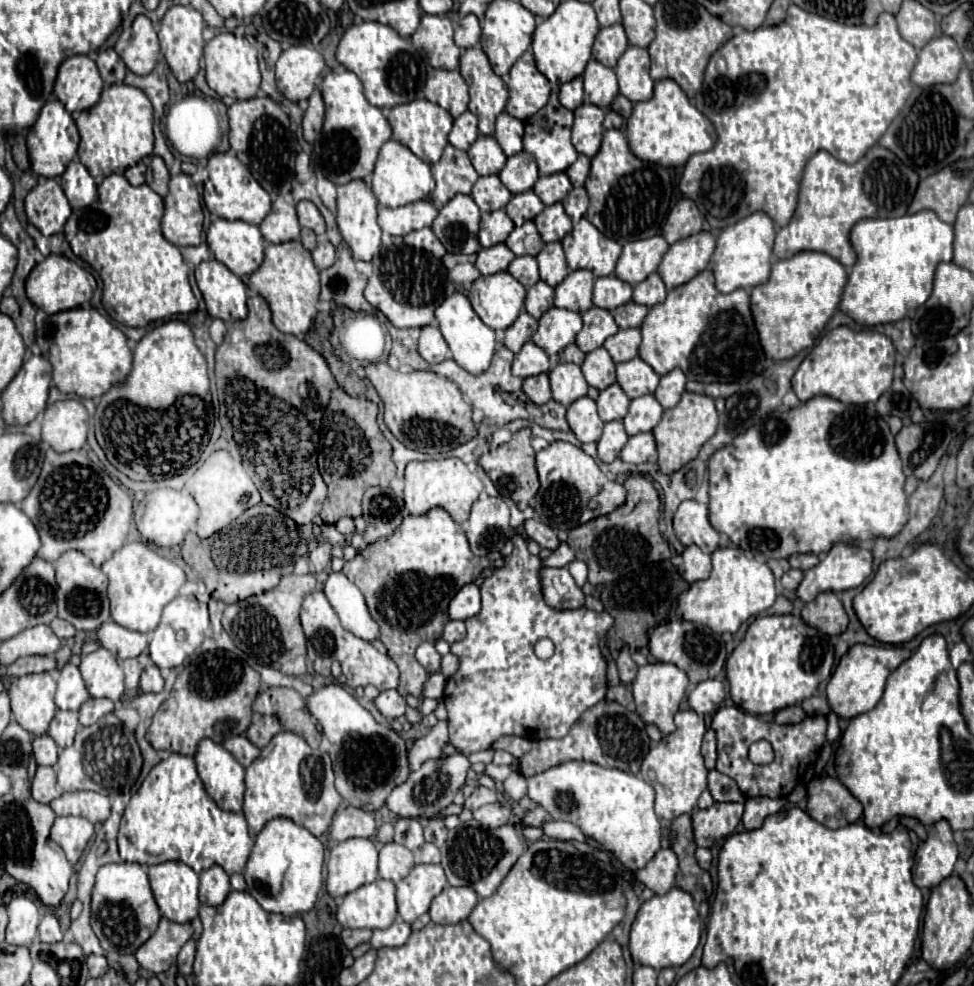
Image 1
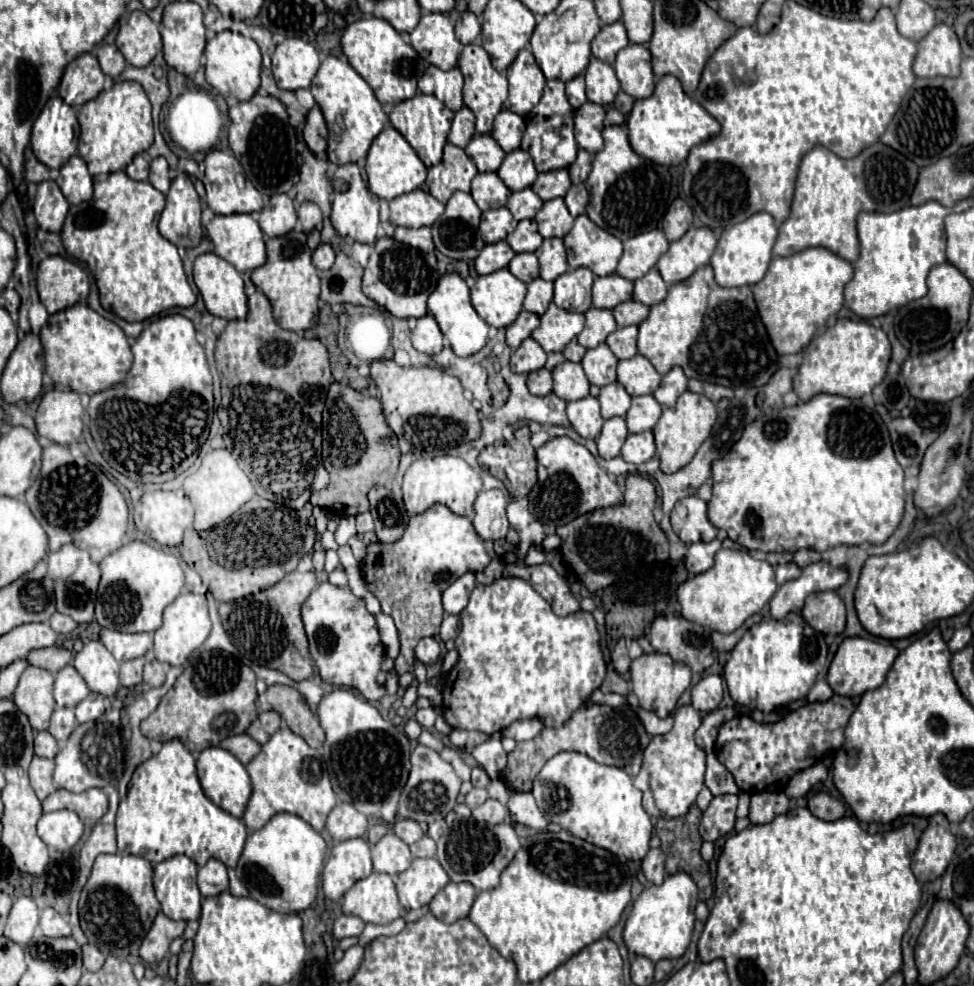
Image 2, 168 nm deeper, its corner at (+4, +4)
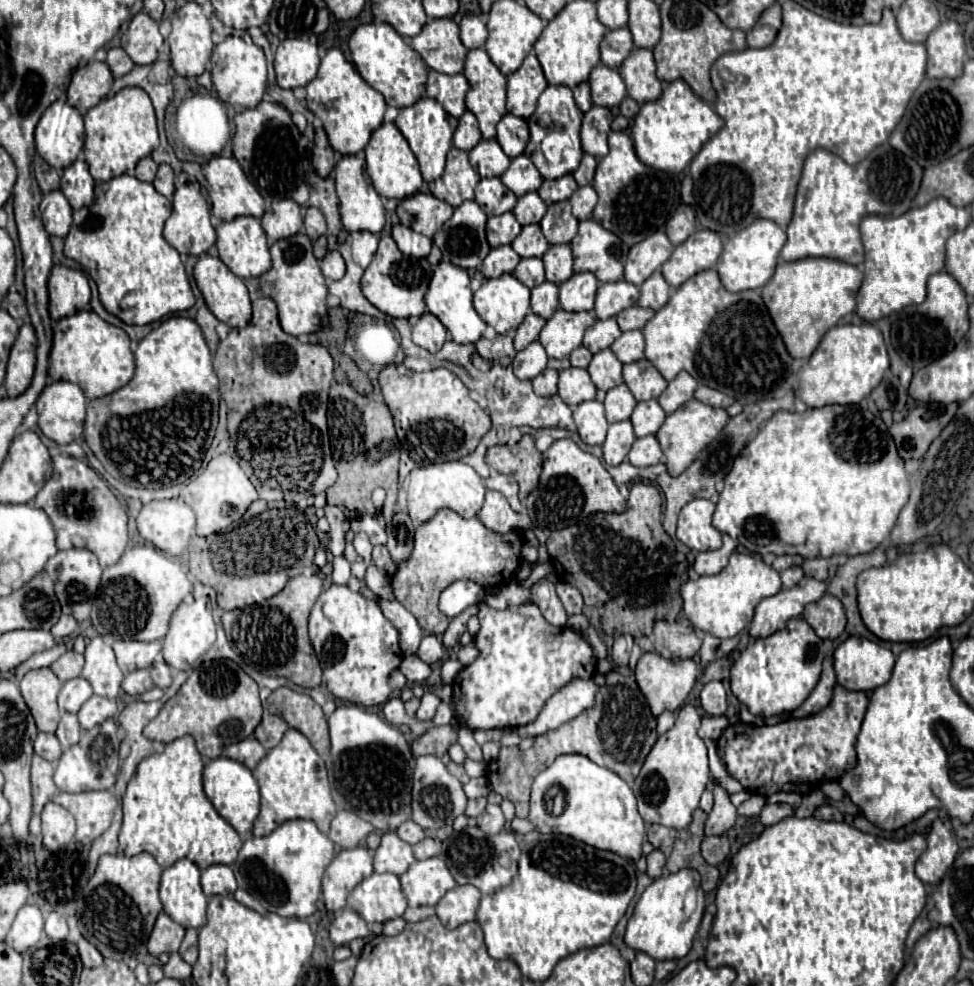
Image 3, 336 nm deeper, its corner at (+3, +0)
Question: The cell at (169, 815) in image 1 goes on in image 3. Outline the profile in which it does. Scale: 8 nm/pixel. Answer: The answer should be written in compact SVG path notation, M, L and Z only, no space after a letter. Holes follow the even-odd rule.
M189 735L167 743L163 753L145 757L145 761L141 761L137 765L137 771L131 777L127 791L123 795L123 825L119 831L119 845L127 857L139 855L145 851L145 853L153 855L155 861L163 869L173 865L175 861L187 857L201 871L215 863L231 865L237 859L237 853L239 853L243 841L241 841L239 833L215 811L215 807L207 799L207 795L203 791L203 783L201 783L201 771L203 771L203 761L201 761L201 755L197 753L193 737L189 737Z

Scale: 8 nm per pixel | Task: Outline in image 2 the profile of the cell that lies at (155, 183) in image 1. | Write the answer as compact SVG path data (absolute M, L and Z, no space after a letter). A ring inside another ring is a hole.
M164 157L152 159L148 181L150 181L158 191L162 191L162 193L168 191L168 187L170 187L170 175L168 175L168 163L166 163Z

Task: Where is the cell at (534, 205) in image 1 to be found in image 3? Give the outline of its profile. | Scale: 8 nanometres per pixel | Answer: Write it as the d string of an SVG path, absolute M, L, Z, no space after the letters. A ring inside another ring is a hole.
M525 193L517 199L517 205L513 209L515 219L521 225L529 225L529 223L539 223L541 217L545 215L547 205L541 201L541 197L537 197L537 193Z

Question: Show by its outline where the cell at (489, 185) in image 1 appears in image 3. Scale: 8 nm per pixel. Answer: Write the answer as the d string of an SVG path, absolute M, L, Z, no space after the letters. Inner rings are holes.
M491 177L491 179L481 179L477 183L475 201L491 217L491 215L501 215L505 211L511 211L517 203L517 197L501 183L499 177Z

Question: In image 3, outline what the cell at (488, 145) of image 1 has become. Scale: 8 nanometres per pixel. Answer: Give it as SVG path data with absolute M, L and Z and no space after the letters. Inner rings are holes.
M483 139L469 151L469 161L481 177L501 177L511 159L503 153L495 139Z

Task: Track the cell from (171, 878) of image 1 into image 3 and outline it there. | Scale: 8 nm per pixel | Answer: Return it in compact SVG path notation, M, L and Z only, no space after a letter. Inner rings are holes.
M179 859L161 875L163 911L183 927L203 927L207 923L207 897L199 885L199 867L189 859Z

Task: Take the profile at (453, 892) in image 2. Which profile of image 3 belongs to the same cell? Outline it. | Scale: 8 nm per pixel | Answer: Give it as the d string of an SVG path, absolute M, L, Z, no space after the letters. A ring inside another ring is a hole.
M459 885L459 887L451 889L435 905L439 921L447 929L455 929L463 923L475 921L479 897L481 897L481 893L479 893L479 889L473 889L473 885Z

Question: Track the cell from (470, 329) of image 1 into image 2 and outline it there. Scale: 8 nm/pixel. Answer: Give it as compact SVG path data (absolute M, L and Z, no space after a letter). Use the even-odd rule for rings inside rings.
M446 273L438 281L436 289L428 297L428 309L434 315L434 319L438 321L440 331L444 333L444 337L448 337L450 347L456 355L468 357L468 355L474 355L476 351L480 351L486 345L486 341L488 341L488 323L474 311L474 307L470 303L470 289L458 273Z

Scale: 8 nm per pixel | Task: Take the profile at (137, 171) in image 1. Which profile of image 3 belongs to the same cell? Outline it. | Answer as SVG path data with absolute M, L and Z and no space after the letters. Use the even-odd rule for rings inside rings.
M151 157L141 159L139 165L137 165L137 169L135 169L135 177L139 181L153 181L155 173L157 173L157 163L153 163Z

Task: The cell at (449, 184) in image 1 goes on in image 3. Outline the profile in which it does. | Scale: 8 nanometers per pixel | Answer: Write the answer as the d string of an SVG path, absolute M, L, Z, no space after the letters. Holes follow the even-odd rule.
M453 147L447 155L447 165L441 179L453 197L459 197L461 201L465 201L465 199L473 199L473 189L481 177L471 167L467 153Z

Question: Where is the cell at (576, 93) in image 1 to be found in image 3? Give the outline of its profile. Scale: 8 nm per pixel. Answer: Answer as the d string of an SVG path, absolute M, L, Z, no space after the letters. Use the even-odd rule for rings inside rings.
M579 83L575 89L573 89L573 99L577 103L577 107L585 113L591 109L591 93L589 93L589 83Z

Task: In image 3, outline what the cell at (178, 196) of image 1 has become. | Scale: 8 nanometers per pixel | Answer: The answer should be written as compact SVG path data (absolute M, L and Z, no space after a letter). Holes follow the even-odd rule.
M185 183L177 187L173 195L173 211L171 211L171 217L165 221L163 237L181 255L201 255L215 243L215 229L209 219L209 205L193 183Z

